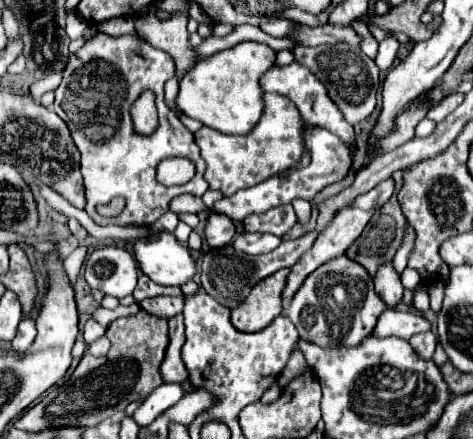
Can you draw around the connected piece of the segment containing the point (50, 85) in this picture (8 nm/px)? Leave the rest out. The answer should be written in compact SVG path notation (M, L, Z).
M62 71L54 73L54 75L48 75L48 77L40 79L40 81L36 81L36 83L30 87L30 93L32 93L32 97L38 101L44 93L56 91L58 85L60 85L60 81L62 81Z

